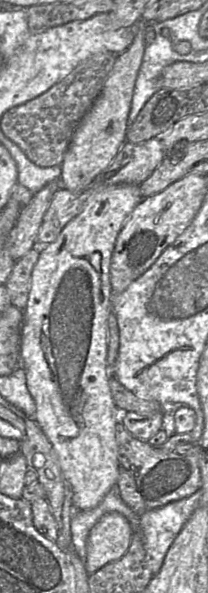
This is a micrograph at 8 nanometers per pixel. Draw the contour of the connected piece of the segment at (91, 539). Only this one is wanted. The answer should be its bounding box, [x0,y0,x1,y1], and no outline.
[85,512,133,574]

